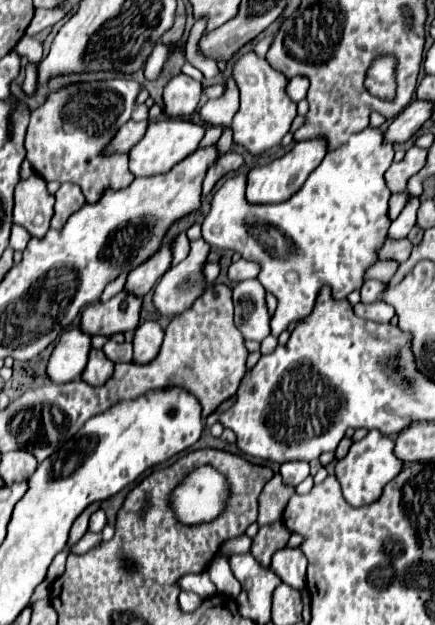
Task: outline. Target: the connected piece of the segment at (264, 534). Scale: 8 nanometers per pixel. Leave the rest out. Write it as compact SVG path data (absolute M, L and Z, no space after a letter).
M275 522L269 528L259 528L257 536L252 538L250 552L254 558L265 568L271 564L273 554L287 546L291 532L285 528L283 522Z

